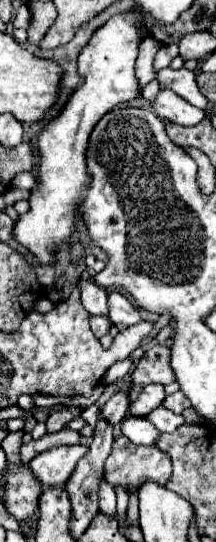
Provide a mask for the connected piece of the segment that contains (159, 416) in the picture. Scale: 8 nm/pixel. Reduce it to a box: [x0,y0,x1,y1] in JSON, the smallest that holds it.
[145,407,185,433]

